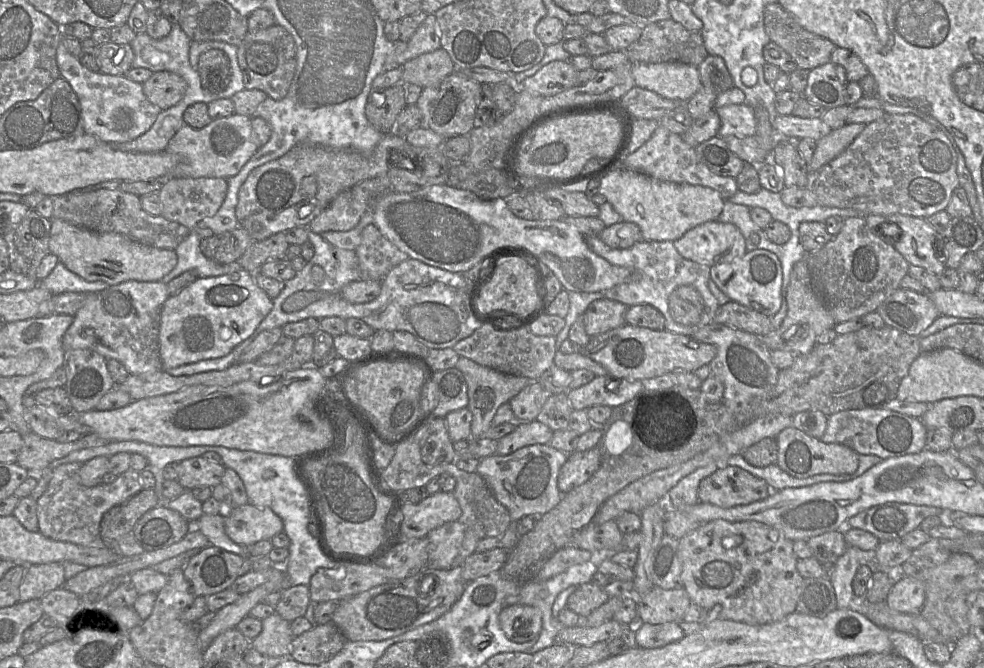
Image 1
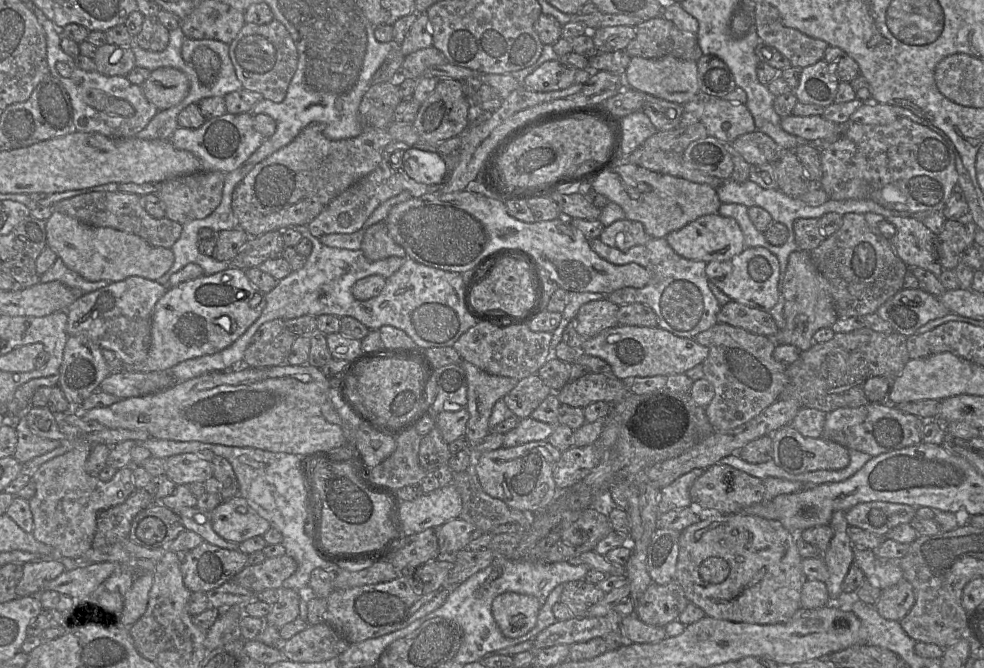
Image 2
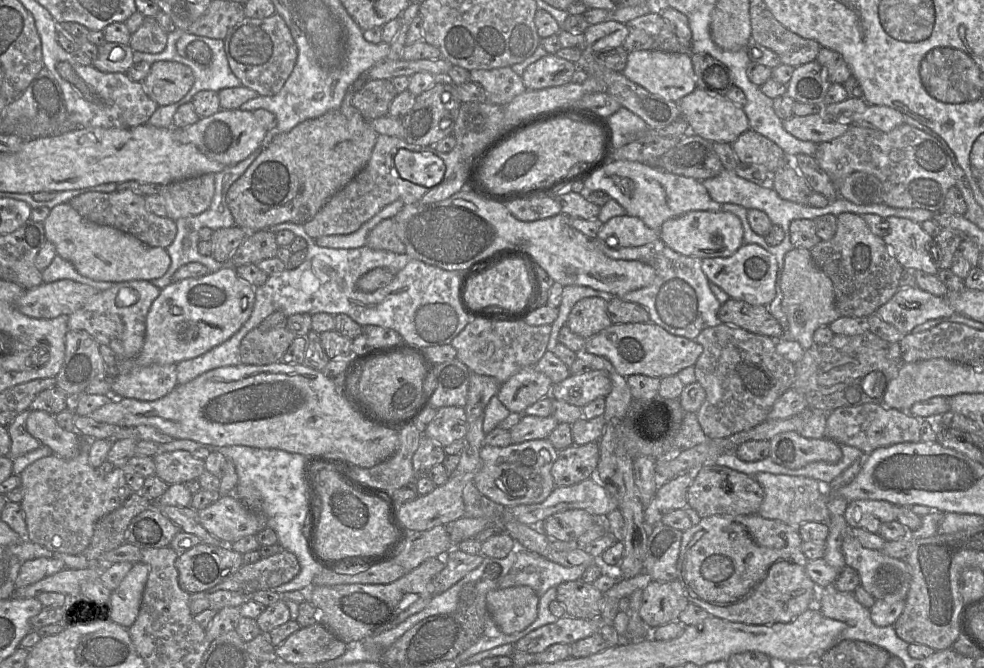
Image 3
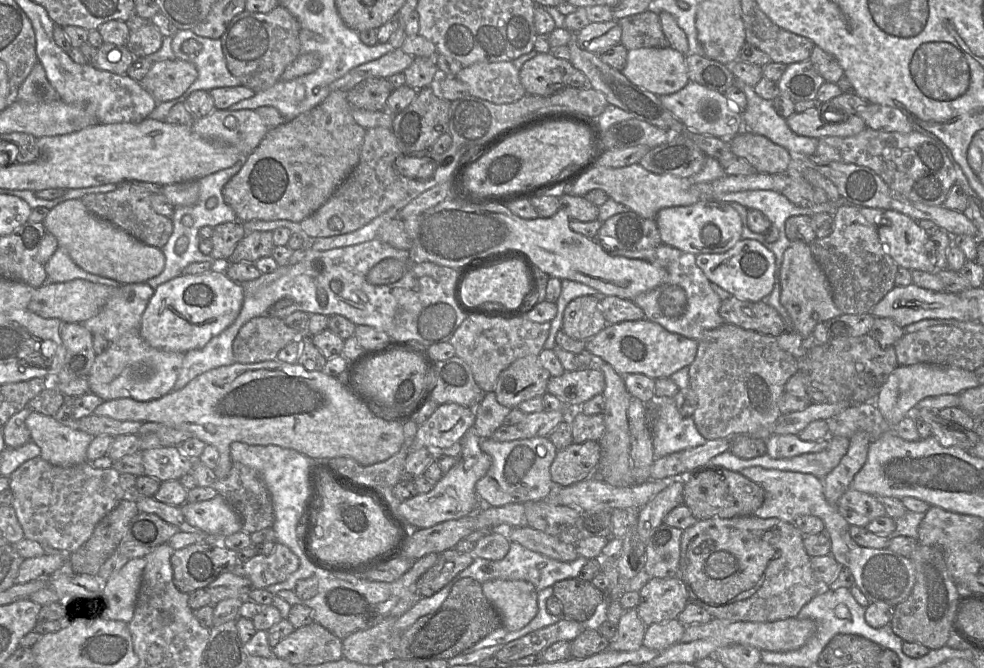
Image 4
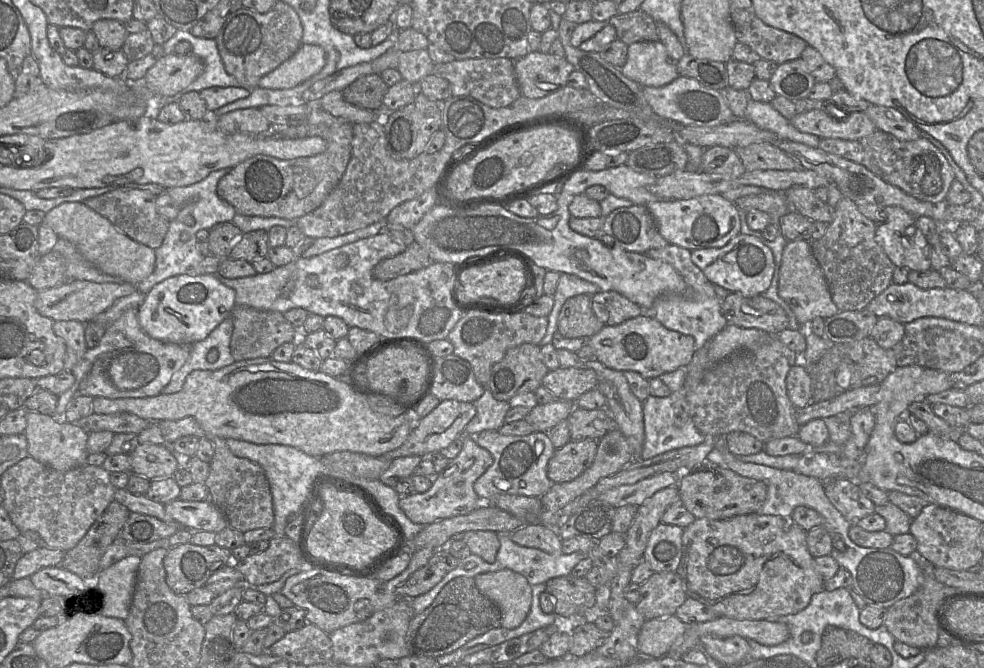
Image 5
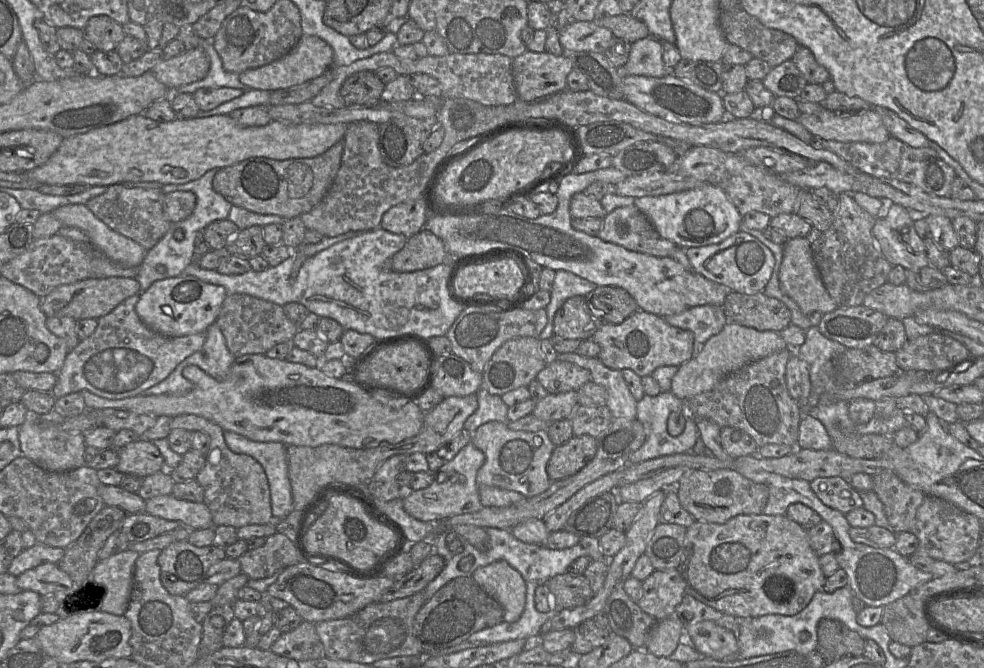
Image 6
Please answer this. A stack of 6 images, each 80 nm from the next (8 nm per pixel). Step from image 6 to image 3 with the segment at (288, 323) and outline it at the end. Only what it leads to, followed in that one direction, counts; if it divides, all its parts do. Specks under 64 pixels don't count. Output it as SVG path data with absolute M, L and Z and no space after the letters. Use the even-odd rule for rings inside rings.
M256 327L249 331L240 343L241 364L268 365L281 362L296 337L286 327L268 331Z

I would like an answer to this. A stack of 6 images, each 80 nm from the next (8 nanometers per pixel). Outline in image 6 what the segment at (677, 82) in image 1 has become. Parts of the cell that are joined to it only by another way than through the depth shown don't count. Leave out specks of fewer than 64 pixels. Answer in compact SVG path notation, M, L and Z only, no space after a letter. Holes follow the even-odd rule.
M646 37L631 44L628 61L622 66L624 75L663 77L670 73L663 63L662 42L654 37Z

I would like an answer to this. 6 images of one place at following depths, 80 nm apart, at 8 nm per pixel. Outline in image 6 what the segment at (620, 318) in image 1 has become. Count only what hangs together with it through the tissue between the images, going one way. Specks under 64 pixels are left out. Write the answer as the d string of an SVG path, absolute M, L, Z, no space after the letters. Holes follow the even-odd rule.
M573 296L568 298L556 311L553 321L553 334L562 339L578 339L583 341L591 339L602 323L605 322L596 318L596 315L592 313L592 308L589 309L585 297Z

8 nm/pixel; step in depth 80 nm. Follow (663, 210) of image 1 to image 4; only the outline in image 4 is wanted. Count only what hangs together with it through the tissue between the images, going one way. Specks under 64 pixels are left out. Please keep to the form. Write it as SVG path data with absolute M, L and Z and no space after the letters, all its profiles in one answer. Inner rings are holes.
M639 163L619 168L597 165L581 176L576 183L568 186L567 192L584 197L593 189L605 191L609 198L625 205L641 217L649 219L655 219L657 213L663 208L690 206L701 200L701 194L690 179L668 174L655 174L643 168Z

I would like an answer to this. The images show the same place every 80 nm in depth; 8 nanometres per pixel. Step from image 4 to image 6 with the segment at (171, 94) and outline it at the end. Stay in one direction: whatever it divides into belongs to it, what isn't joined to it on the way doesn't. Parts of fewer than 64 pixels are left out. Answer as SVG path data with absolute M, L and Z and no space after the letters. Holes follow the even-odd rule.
M203 48L189 49L180 55L161 61L150 71L170 90L205 78L210 69L210 59Z

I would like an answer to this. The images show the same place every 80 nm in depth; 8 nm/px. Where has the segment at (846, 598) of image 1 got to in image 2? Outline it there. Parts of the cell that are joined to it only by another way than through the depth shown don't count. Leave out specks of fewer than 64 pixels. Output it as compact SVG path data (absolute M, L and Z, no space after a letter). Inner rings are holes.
M835 511L829 525L833 530L833 537L824 554L824 562L829 572L826 581L827 589L831 600L834 601L843 592L842 584L853 564L854 554L848 533L849 525L846 521L846 512Z

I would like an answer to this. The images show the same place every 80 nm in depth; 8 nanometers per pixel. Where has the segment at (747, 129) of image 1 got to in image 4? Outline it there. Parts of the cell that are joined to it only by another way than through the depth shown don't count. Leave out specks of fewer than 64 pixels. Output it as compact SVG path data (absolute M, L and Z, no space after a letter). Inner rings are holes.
M689 81L681 90L659 96L661 103L687 128L695 133L731 139L743 129L742 114L725 97L696 82Z

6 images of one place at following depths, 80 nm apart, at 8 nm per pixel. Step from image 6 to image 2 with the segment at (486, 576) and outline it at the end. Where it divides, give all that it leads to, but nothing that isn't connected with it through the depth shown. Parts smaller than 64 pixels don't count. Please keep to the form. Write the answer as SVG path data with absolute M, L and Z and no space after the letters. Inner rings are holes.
M507 592L492 602L491 611L504 636L518 638L531 631L540 610L538 599L531 595Z

